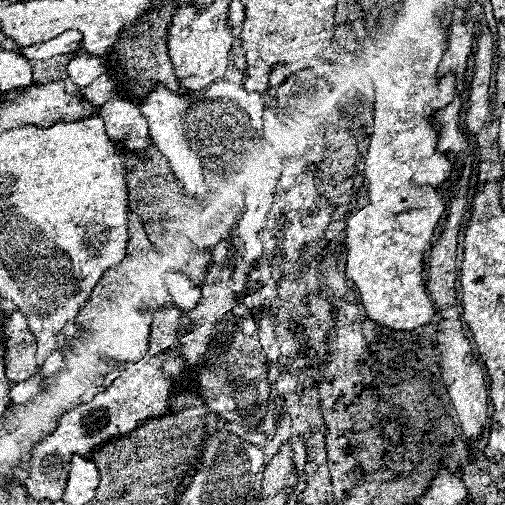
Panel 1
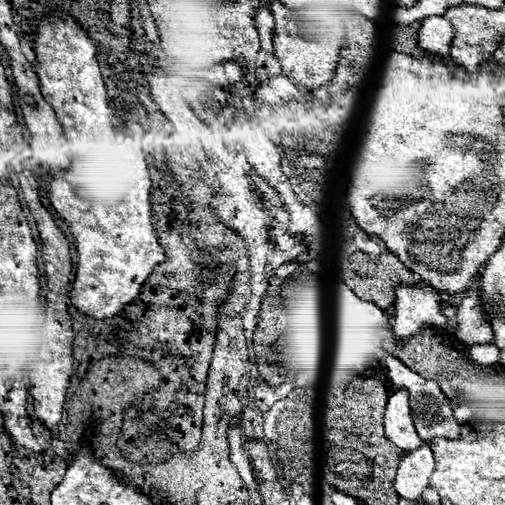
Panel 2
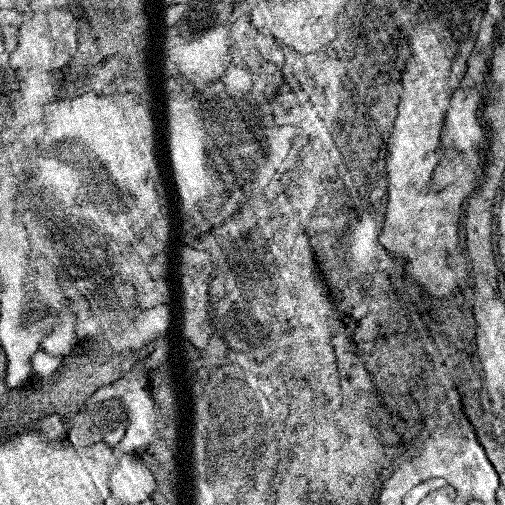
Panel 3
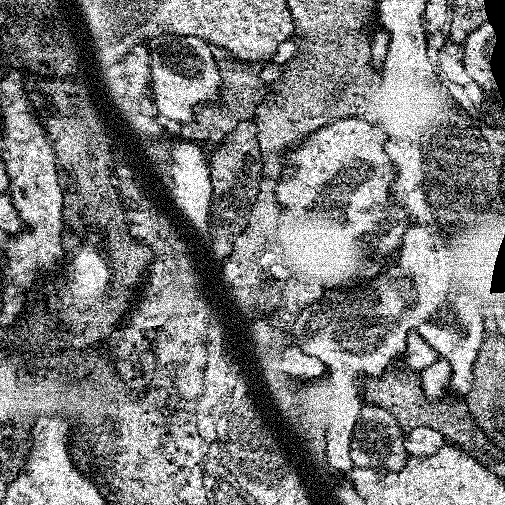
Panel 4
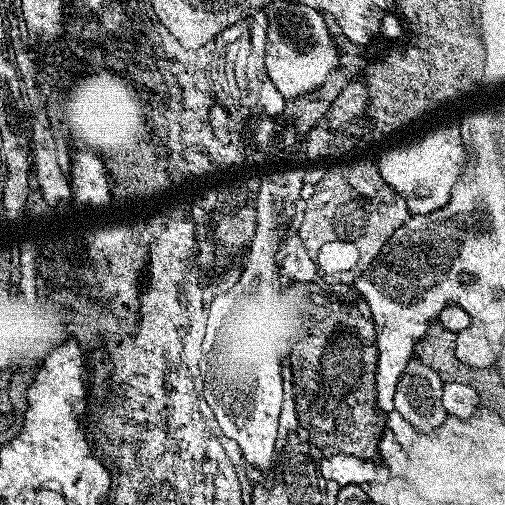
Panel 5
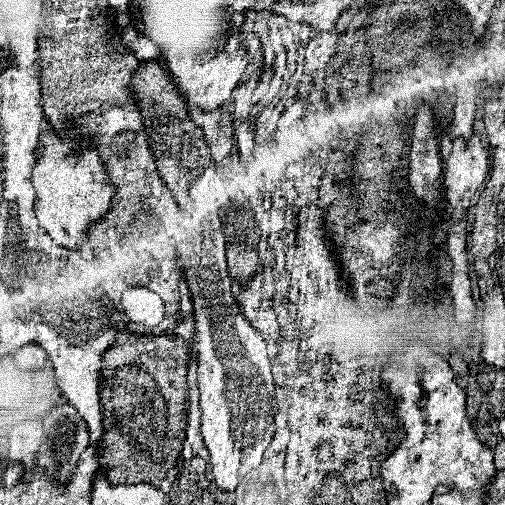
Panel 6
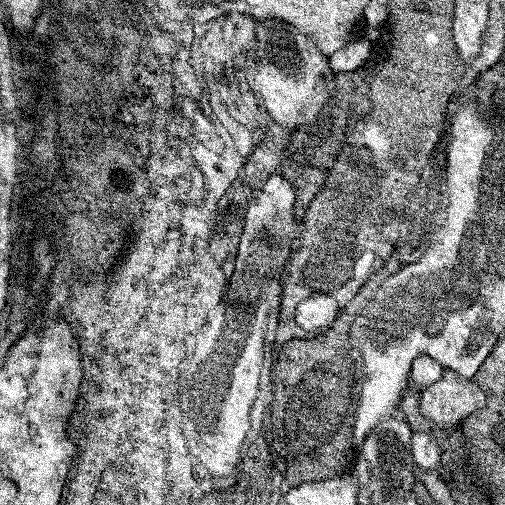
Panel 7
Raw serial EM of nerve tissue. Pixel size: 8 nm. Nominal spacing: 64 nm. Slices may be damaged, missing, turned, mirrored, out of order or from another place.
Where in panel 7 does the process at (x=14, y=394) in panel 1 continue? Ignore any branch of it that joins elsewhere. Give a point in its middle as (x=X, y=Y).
(x=446, y=404)

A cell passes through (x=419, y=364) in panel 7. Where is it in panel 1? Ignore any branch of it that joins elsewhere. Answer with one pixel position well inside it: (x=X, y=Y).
(x=19, y=344)

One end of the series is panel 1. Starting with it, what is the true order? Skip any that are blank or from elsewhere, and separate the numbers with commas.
1, 2, 3, 4, 5, 6, 7

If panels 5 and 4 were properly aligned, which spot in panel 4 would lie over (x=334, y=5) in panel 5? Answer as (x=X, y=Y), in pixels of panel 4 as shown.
(x=228, y=39)

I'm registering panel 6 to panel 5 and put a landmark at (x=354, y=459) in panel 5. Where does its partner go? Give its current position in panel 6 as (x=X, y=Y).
(x=132, y=494)

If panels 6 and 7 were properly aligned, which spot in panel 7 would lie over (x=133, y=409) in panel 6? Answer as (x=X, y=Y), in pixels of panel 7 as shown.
(x=320, y=413)

